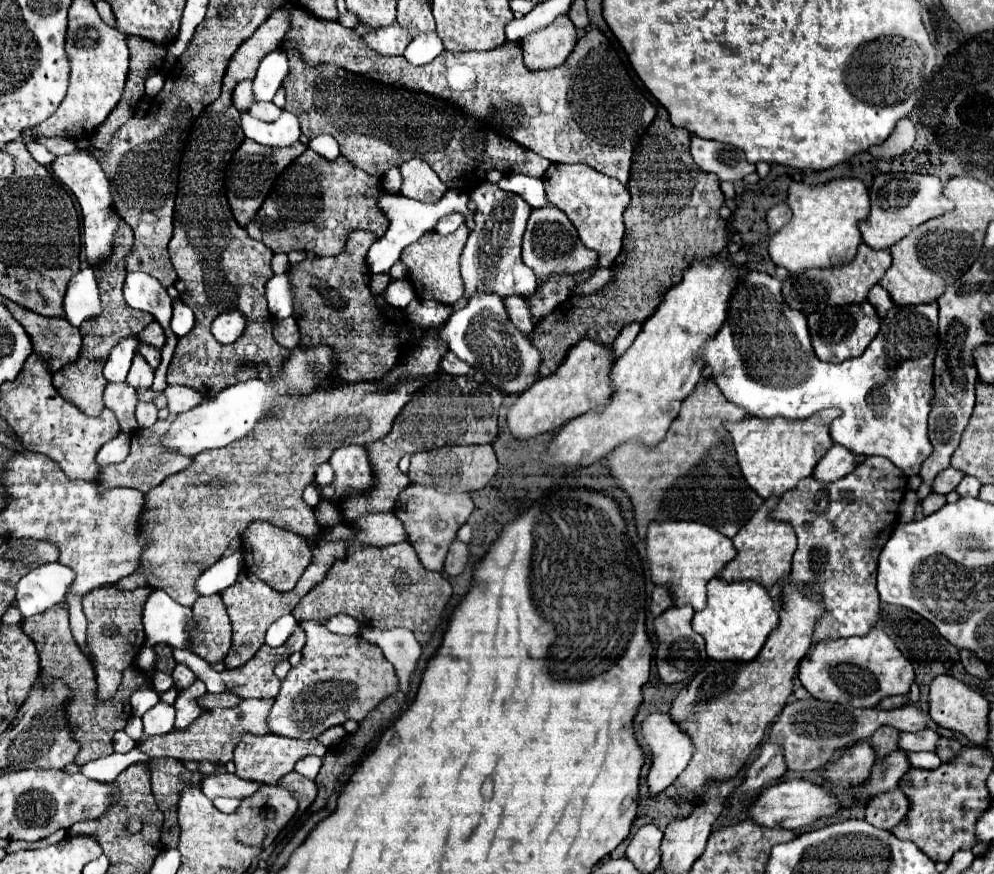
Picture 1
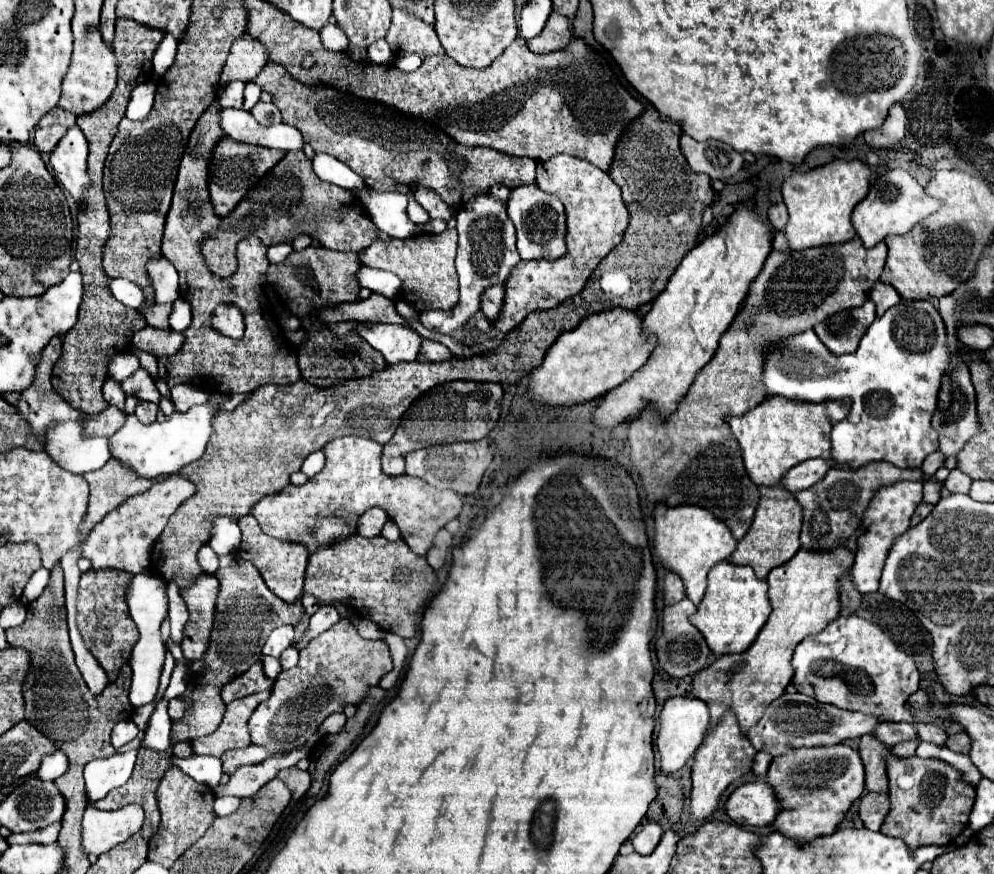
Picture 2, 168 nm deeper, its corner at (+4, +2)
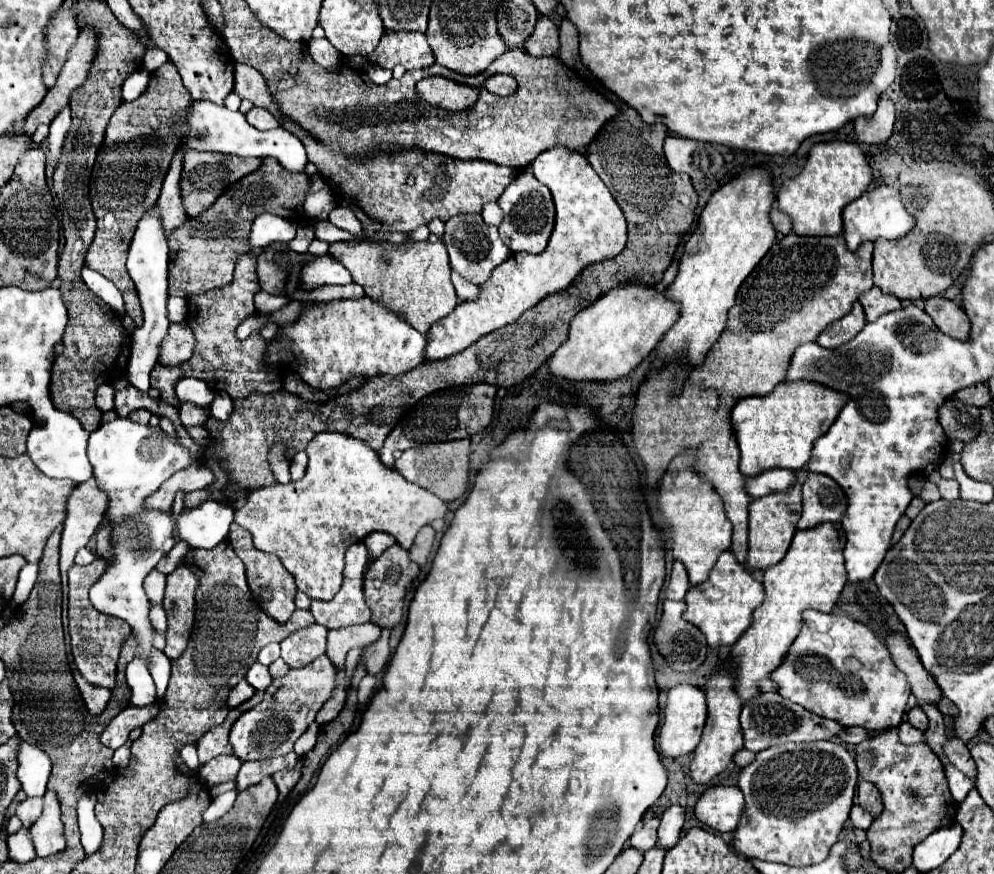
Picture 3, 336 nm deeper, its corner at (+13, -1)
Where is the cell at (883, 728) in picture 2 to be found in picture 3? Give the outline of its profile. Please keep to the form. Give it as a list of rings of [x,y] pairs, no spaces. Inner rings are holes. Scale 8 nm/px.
[[[845,728],[841,734],[839,734],[839,738],[843,740],[843,742],[847,742],[847,744],[861,744],[861,742],[865,742],[865,740],[869,740],[871,738],[871,732],[867,732],[865,728]]]

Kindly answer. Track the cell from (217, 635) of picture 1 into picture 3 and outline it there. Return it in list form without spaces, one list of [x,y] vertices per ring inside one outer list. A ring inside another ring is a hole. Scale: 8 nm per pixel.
[[[179,566],[167,576],[163,608],[167,612],[167,646],[165,654],[175,660],[185,648],[195,618],[195,590],[199,588],[197,576],[187,568]]]

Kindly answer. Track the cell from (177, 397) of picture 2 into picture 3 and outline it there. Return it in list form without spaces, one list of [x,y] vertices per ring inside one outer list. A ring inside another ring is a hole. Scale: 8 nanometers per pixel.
[[[183,402],[183,404],[179,406],[179,418],[181,418],[183,426],[201,426],[201,424],[209,418],[209,414],[207,414],[201,406]]]

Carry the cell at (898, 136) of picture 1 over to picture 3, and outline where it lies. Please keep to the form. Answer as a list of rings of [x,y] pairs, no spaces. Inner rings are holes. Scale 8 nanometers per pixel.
[[[883,96],[873,116],[855,120],[855,134],[859,142],[879,144],[879,142],[885,142],[893,134],[893,124],[895,124],[895,106],[889,98]]]

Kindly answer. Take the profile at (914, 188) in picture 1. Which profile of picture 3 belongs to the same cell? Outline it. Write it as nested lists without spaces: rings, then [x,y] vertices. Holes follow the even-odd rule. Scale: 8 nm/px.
[[[881,184],[881,186],[875,186],[871,190],[863,192],[863,196],[859,196],[851,204],[847,204],[843,210],[843,236],[845,236],[847,248],[851,252],[855,252],[859,248],[859,244],[865,240],[903,238],[905,234],[909,234],[913,230],[913,226],[915,226],[915,218],[905,210],[899,190],[893,188],[891,184]]]

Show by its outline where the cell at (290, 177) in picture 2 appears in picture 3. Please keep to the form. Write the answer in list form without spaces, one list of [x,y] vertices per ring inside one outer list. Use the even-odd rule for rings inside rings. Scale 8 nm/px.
[[[263,158],[261,168],[227,188],[209,212],[189,218],[187,224],[169,236],[169,294],[185,298],[229,284],[237,254],[253,250],[249,244],[253,220],[269,212],[293,220],[299,226],[309,224],[309,216],[303,210],[307,192],[309,176],[305,172],[289,172],[275,158]]]

